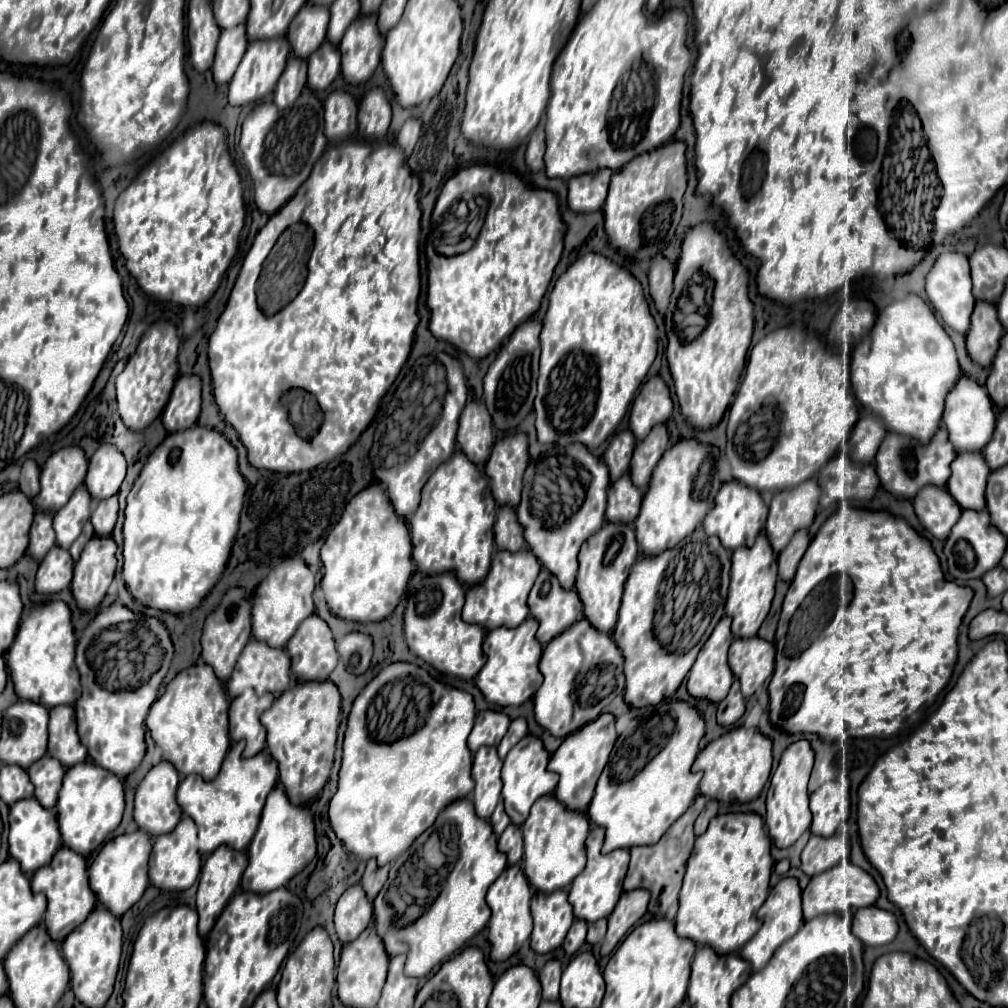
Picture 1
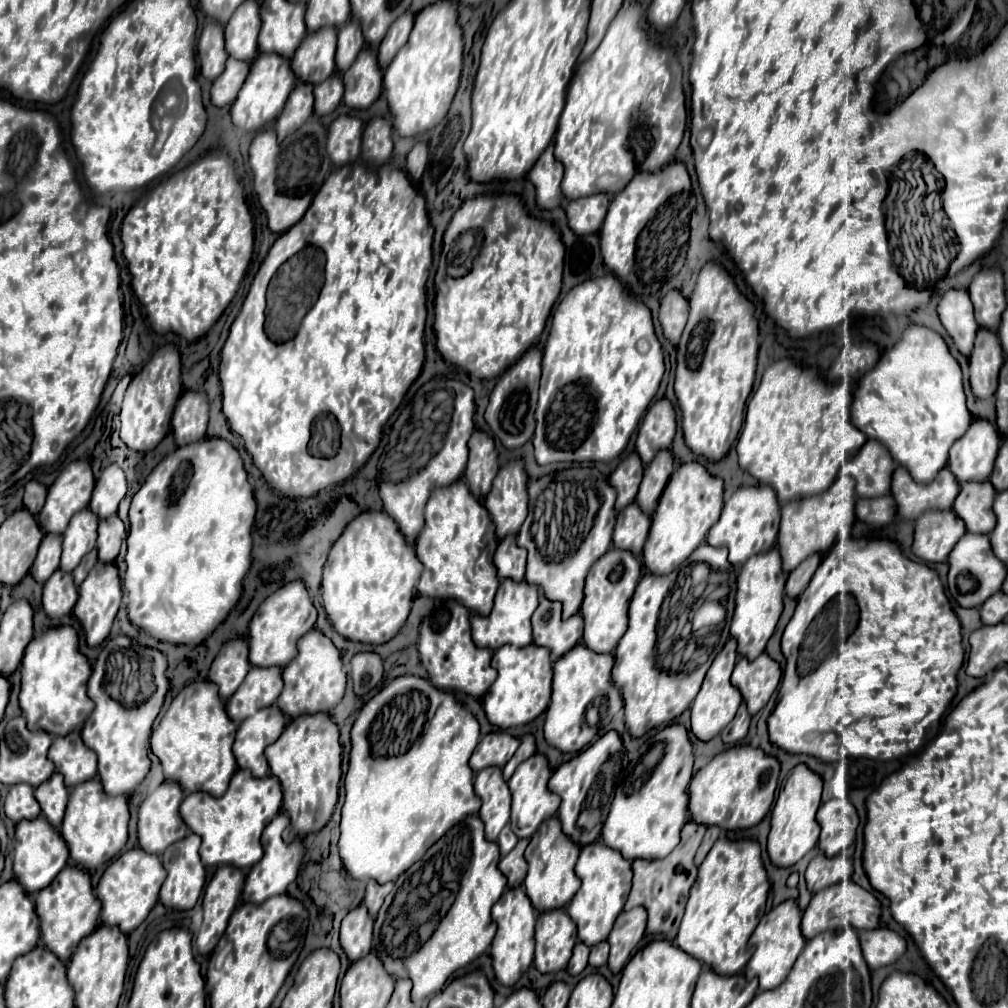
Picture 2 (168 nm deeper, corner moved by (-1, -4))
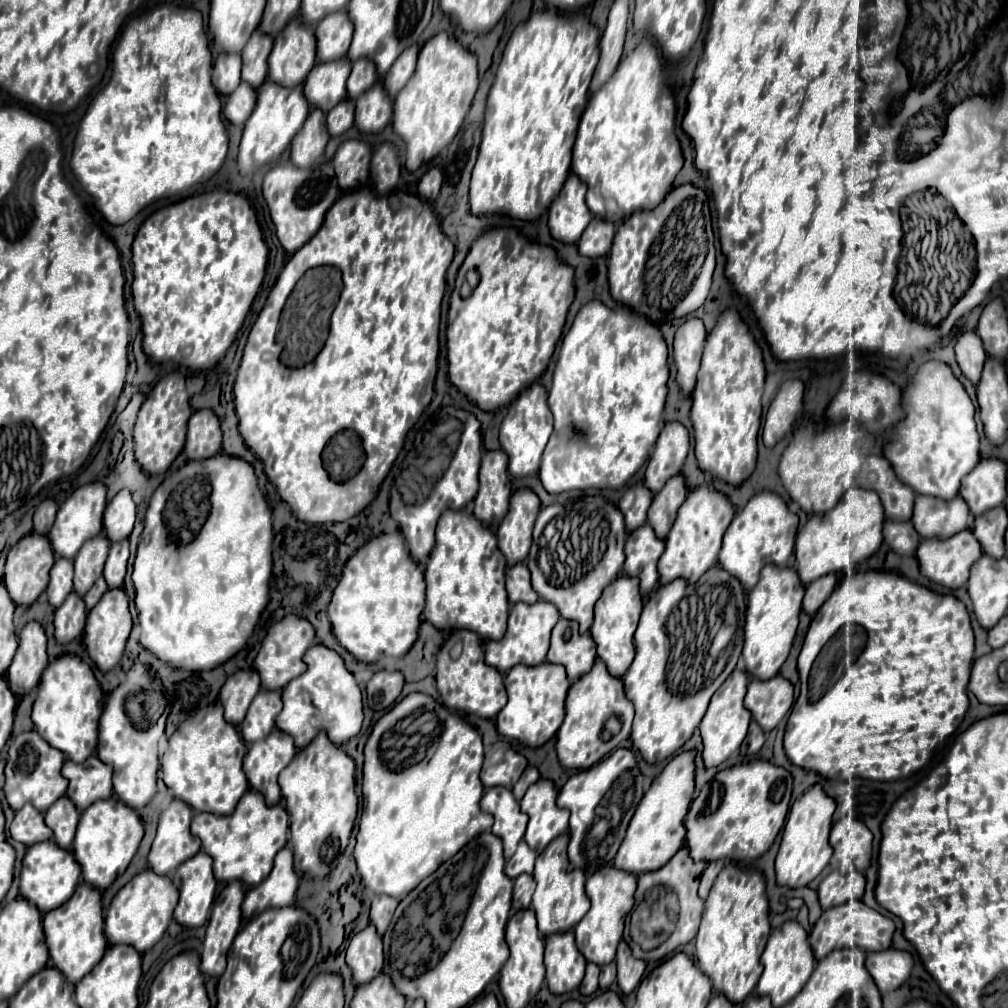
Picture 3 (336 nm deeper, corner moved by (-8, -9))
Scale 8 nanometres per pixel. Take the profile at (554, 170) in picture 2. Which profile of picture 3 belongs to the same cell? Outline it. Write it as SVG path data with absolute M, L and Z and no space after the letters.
M569 174L563 188L549 206L549 228L553 238L561 242L577 242L593 214L585 206L585 182L577 174Z

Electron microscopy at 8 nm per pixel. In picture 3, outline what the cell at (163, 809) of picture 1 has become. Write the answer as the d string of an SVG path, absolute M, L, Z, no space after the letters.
M173 800L161 812L149 852L149 866L155 874L171 874L181 862L201 850L201 840L189 832L191 816L193 810L181 800Z

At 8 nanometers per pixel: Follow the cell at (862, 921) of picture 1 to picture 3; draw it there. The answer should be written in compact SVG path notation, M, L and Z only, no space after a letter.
M887 948L879 952L867 952L865 966L873 976L879 992L885 994L895 990L909 978L913 968L913 958L905 950Z

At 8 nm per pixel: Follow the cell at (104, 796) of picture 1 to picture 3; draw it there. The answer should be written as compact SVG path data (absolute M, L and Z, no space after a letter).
M117 796L107 800L97 800L89 808L81 812L77 834L73 840L73 854L81 864L81 878L85 884L91 884L97 890L105 890L117 878L117 874L125 872L131 858L135 856L139 842L143 838L143 824L133 808L121 802Z

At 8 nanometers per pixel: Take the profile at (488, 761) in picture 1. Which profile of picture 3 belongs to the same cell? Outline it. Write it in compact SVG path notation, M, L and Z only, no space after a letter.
M491 786L481 798L481 810L493 814L495 822L491 832L503 840L505 858L515 854L519 840L525 834L527 814L521 812L519 802L513 798L511 790L505 786Z

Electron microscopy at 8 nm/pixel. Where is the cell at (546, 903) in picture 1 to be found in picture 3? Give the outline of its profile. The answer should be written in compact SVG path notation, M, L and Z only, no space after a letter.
M571 930L565 934L545 936L545 978L553 994L563 994L577 988L585 976L585 964L587 960L579 952Z

